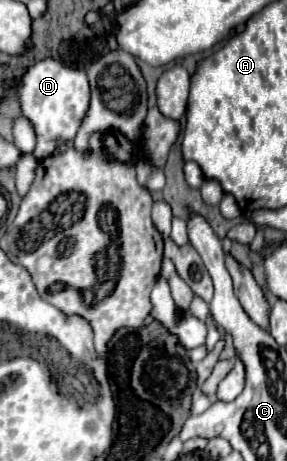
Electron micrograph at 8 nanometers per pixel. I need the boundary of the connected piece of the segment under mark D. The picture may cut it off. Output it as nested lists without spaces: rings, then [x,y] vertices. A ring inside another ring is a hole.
[[[44,58],[24,72],[22,80],[16,86],[16,96],[20,100],[24,116],[34,122],[36,138],[38,138],[34,154],[40,160],[52,154],[54,146],[50,146],[50,140],[70,140],[76,136],[88,112],[90,86],[88,86],[86,72],[68,68],[62,62],[56,62],[52,58]]]

